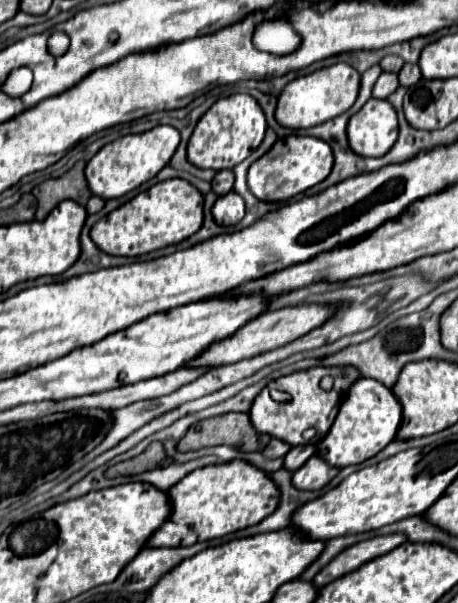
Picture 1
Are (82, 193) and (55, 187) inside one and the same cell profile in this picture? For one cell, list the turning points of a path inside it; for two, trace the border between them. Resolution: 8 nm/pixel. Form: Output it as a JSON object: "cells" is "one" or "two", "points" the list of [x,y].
{"cells":"one","points":[[69,190]]}

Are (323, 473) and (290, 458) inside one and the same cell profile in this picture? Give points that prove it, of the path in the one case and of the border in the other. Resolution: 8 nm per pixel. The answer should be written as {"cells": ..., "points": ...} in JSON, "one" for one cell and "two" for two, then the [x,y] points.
{"cells":"two","points":[[292,472],[298,470],[300,466],[303,466],[308,461],[308,458],[311,458],[315,455]]}

